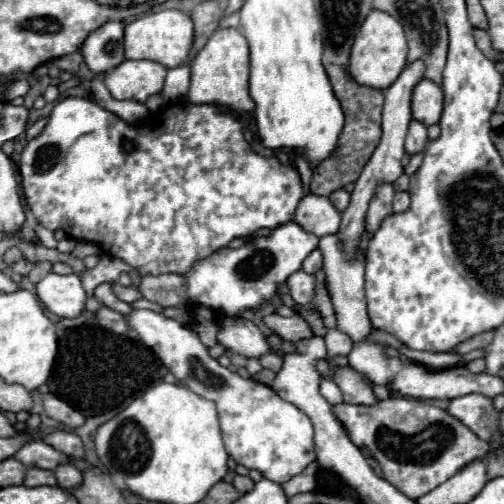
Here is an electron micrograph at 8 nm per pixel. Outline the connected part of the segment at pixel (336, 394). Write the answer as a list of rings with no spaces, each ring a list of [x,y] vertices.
[[[322,378],[320,382],[320,394],[330,402],[330,404],[340,404],[342,402],[342,392],[336,386],[336,382],[332,378]]]

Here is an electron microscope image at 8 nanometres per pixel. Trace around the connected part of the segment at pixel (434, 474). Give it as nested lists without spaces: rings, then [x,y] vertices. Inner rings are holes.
[[[392,396],[378,400],[372,406],[342,402],[340,406],[332,406],[332,412],[344,422],[348,438],[362,450],[362,454],[374,458],[380,464],[384,478],[412,500],[428,494],[468,462],[484,458],[490,450],[490,444],[480,440],[468,430],[468,426],[424,400]]]

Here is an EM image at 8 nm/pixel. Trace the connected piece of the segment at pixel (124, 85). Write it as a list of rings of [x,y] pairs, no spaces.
[[[124,60],[120,66],[112,68],[110,72],[106,72],[104,84],[110,90],[110,94],[118,100],[136,100],[136,102],[146,102],[148,96],[158,94],[164,86],[164,78],[166,78],[166,68],[160,66],[158,62],[150,62],[150,60]]]

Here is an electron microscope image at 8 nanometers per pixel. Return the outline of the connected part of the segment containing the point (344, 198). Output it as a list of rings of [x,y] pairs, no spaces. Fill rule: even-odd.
[[[344,188],[334,190],[328,198],[330,198],[330,202],[334,204],[334,208],[336,208],[336,210],[340,210],[340,212],[344,212],[344,210],[346,210],[346,206],[348,206],[348,202],[350,202],[350,194],[348,194]]]

